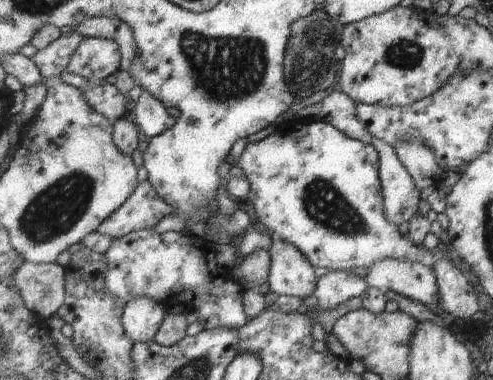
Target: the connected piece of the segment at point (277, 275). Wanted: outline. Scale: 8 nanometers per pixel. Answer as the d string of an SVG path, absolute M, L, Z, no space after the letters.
M277 240L269 253L271 273L266 288L279 296L306 298L315 294L319 279L316 268L297 246Z

